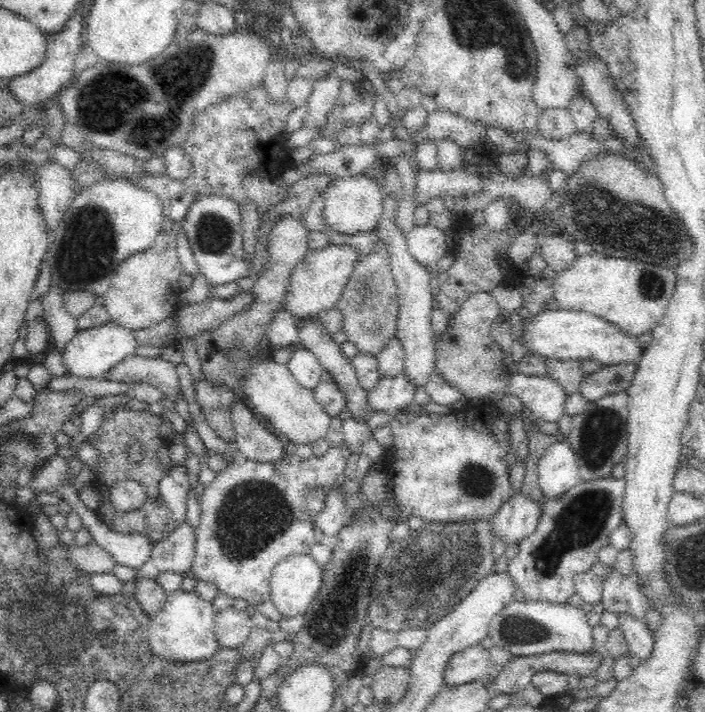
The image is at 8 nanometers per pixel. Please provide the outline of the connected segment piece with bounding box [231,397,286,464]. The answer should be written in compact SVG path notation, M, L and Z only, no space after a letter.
M237 397L231 410L234 440L240 459L256 463L273 463L286 456L285 440L272 434L254 419L252 410Z

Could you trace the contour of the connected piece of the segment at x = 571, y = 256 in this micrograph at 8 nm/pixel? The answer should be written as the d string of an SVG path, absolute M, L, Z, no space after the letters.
M543 236L541 255L551 269L552 277L568 270L578 260L573 242L562 236Z

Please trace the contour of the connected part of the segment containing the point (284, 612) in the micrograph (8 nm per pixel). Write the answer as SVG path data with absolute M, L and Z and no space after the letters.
M311 554L278 563L270 579L269 600L282 620L304 616L322 586L322 572Z

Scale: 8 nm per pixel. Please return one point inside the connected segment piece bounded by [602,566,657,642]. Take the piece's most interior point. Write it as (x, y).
(621, 595)

